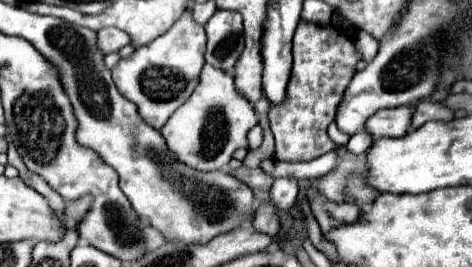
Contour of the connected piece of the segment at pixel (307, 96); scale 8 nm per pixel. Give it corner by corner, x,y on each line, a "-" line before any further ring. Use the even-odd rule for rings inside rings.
298,23
296,35
294,35
294,67
292,67
292,81
288,83
288,91
286,91
286,99
284,103
280,103
278,107
274,107
274,115
270,117
270,127
276,139
276,159
278,161
312,161
328,151
336,149
336,143
330,141
326,129
328,125
334,121
336,115
336,107
352,79
352,75
356,73
356,63
360,61
360,55
356,51
354,41
350,41
348,37
340,35
336,29
332,27
320,27
320,25
312,25
312,23

